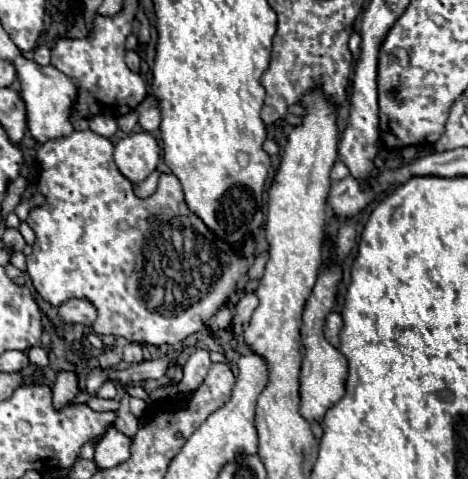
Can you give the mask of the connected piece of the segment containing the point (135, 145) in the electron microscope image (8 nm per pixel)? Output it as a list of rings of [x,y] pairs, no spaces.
[[[136,132],[122,138],[114,150],[118,170],[134,184],[142,182],[158,164],[160,146],[148,132]]]

